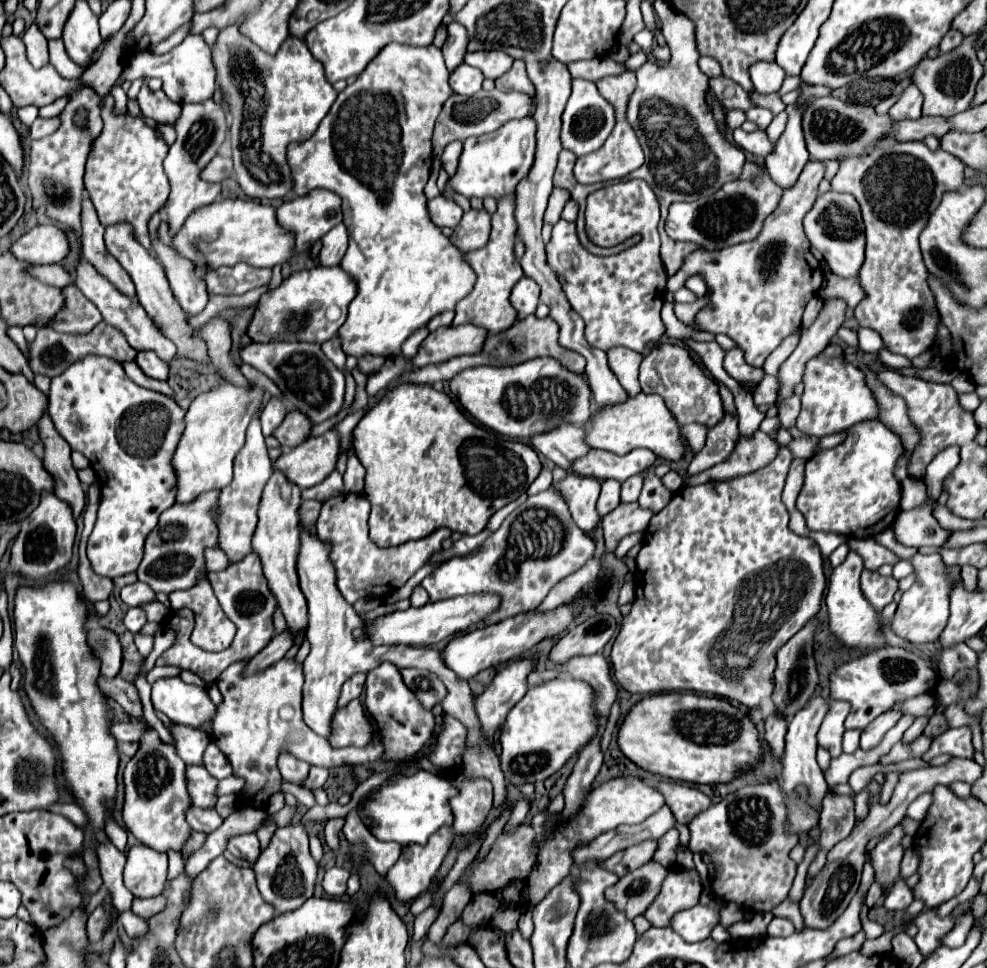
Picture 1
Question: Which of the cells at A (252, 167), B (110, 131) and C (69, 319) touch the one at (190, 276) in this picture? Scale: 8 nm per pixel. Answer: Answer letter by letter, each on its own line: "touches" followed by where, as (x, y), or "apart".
A: apart
B: touches (148, 221)
C: apart

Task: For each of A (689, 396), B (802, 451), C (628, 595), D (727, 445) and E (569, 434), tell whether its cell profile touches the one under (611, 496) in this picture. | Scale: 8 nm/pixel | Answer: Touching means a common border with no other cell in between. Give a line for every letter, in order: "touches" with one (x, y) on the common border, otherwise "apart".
A: apart
B: apart
C: apart
D: apart
E: apart

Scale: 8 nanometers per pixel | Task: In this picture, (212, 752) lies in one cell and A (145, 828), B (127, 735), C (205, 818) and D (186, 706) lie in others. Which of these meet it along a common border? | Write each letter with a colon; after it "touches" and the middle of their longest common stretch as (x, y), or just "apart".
A: apart
B: apart
C: apart
D: apart

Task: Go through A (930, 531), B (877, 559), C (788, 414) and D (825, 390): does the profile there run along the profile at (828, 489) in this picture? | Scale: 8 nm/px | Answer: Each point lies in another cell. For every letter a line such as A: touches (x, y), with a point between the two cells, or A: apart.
A: touches (896, 518)
B: touches (860, 537)
C: apart
D: touches (861, 422)

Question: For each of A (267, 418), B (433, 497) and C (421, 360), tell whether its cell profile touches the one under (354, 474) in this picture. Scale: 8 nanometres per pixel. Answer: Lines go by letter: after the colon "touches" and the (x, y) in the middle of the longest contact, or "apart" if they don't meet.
A: apart
B: touches (364, 471)
C: apart

